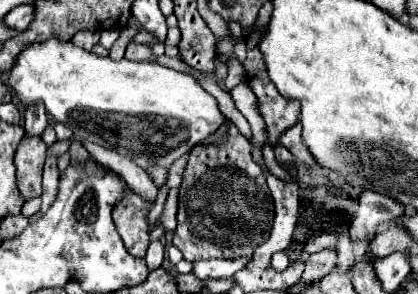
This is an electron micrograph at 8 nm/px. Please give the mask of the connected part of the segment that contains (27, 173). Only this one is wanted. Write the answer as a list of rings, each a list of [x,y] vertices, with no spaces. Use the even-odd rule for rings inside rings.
[[[24,136],[18,150],[16,150],[16,174],[18,174],[18,188],[24,198],[34,198],[42,194],[42,166],[46,158],[48,146],[42,142],[40,136]]]

